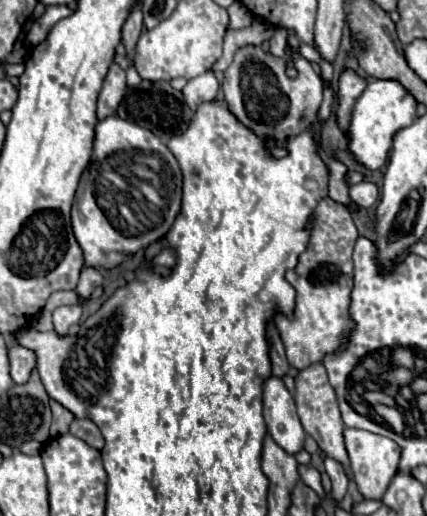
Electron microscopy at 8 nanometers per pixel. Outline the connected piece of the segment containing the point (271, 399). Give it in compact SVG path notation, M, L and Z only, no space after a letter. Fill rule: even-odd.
M270 377L264 385L264 421L268 435L288 455L296 455L304 445L304 429L296 413L296 405L284 383Z

